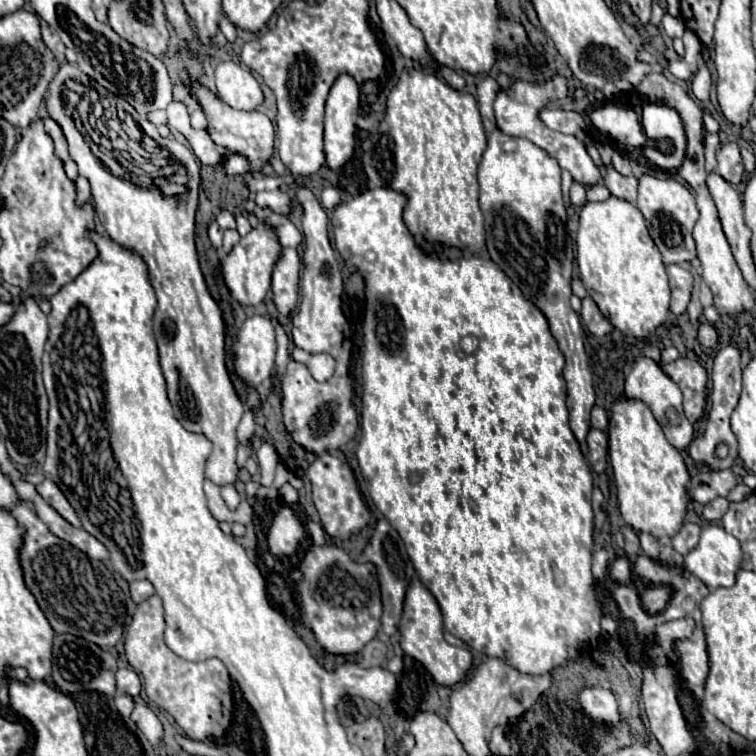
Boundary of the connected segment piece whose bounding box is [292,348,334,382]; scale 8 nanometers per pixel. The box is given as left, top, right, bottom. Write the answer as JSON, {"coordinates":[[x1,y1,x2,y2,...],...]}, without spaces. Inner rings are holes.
{"coordinates":[[294,348,294,352,292,352,292,358,294,360,298,360,298,362,304,362,309,367,309,370,318,380,318,382,326,382,330,376,332,376,332,372,334,372,334,360,330,358,329,354,306,354,304,350,300,350,300,348]]}

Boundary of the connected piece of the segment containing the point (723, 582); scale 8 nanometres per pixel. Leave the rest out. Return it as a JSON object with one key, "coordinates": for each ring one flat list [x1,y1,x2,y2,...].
{"coordinates":[[708,524,702,528,698,546,684,556,684,566,698,576,708,590,734,586,736,572,742,568,740,542,722,526]]}

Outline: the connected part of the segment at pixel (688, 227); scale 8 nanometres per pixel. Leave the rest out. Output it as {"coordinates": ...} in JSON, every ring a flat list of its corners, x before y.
{"coordinates":[[644,174,638,180,636,208,644,214,648,230,652,228,652,240,656,242,664,264,680,264,696,256,692,228,698,220,698,208,692,192,684,184,672,178,656,178,656,176]]}

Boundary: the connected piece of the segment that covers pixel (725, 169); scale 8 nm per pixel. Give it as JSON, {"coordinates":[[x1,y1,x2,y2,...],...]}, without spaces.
{"coordinates":[[726,142,722,144,722,148,716,154,718,158,718,168,716,172,730,184,738,186,742,182,742,174,744,174,744,166,742,166,742,156,740,150,734,142]]}

